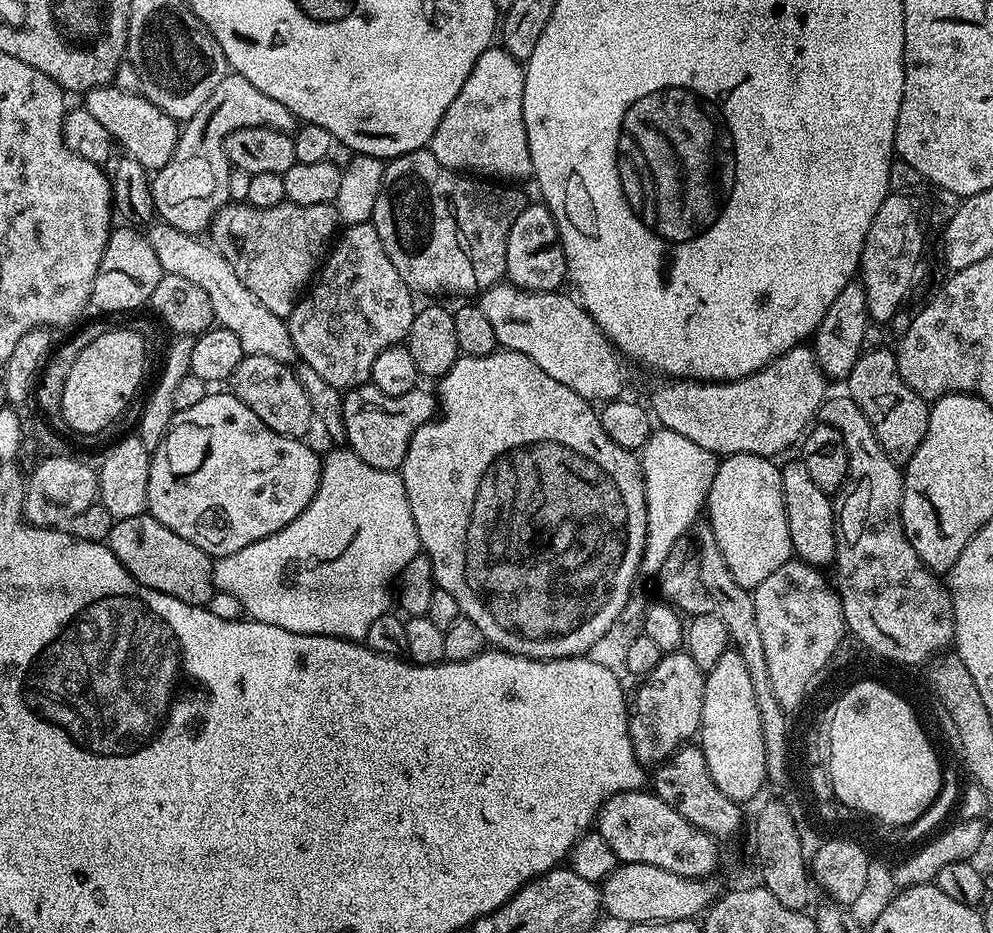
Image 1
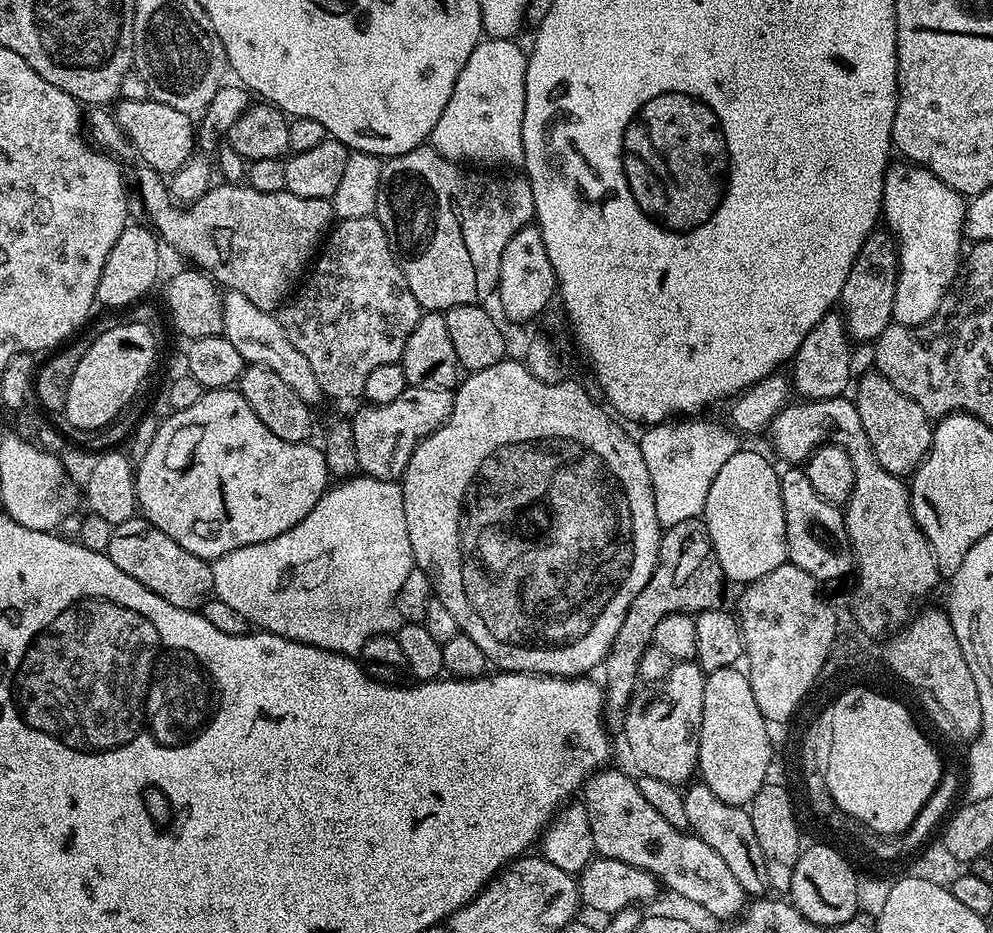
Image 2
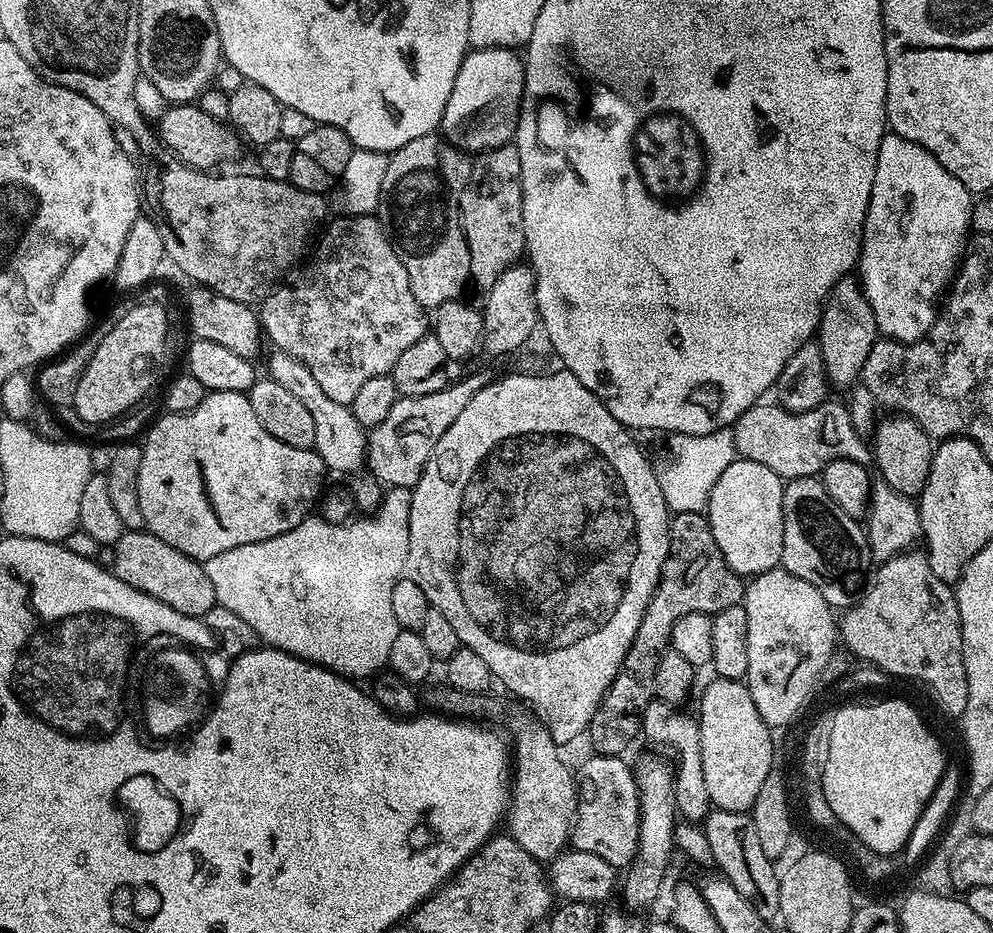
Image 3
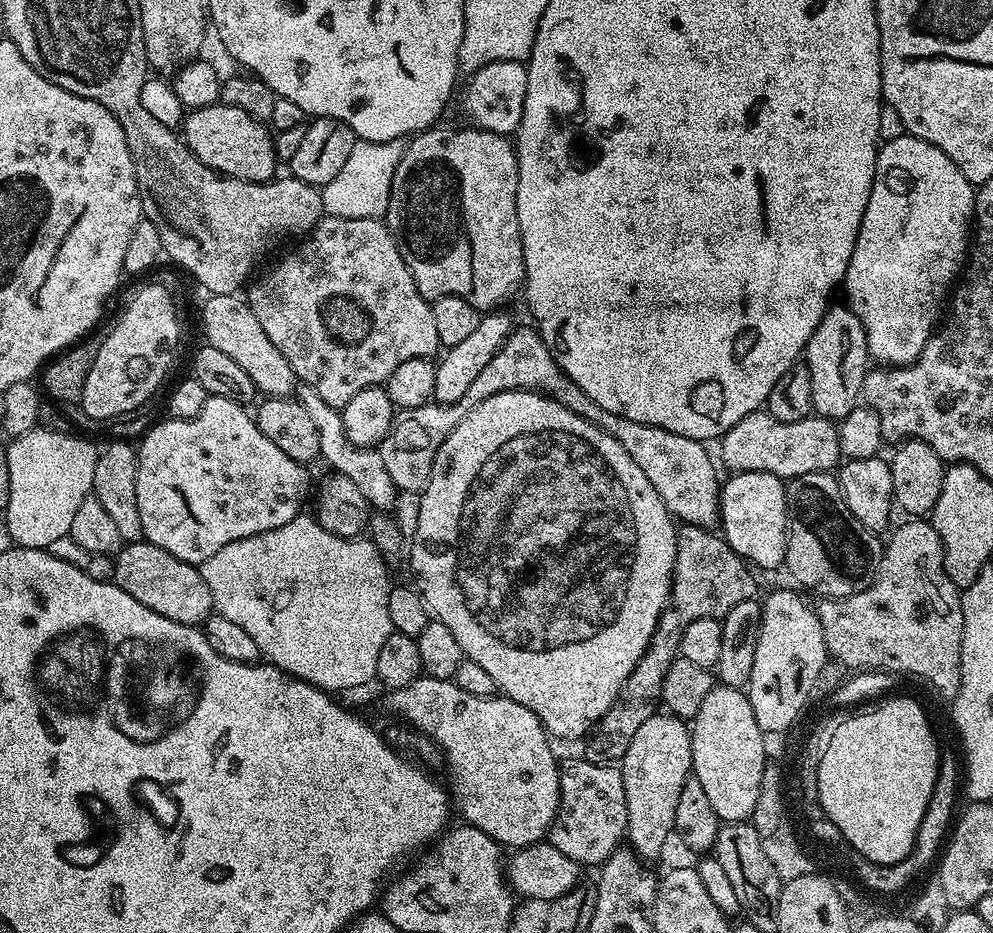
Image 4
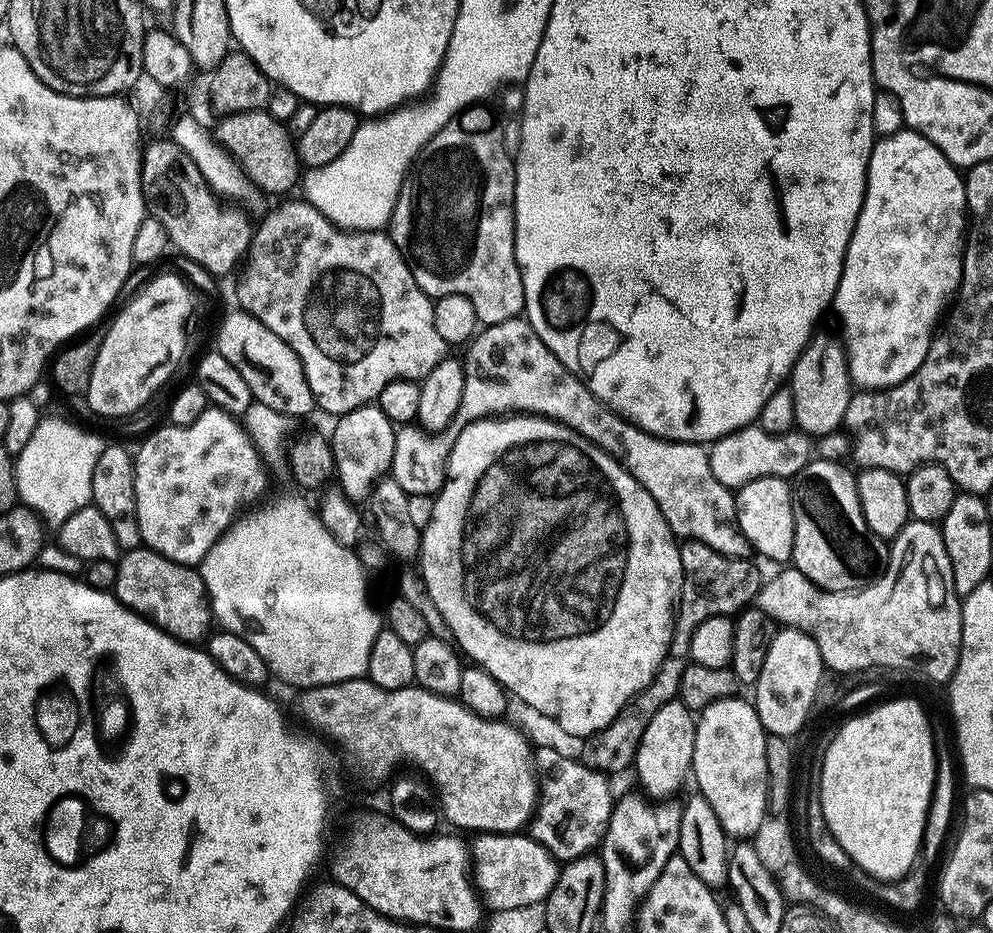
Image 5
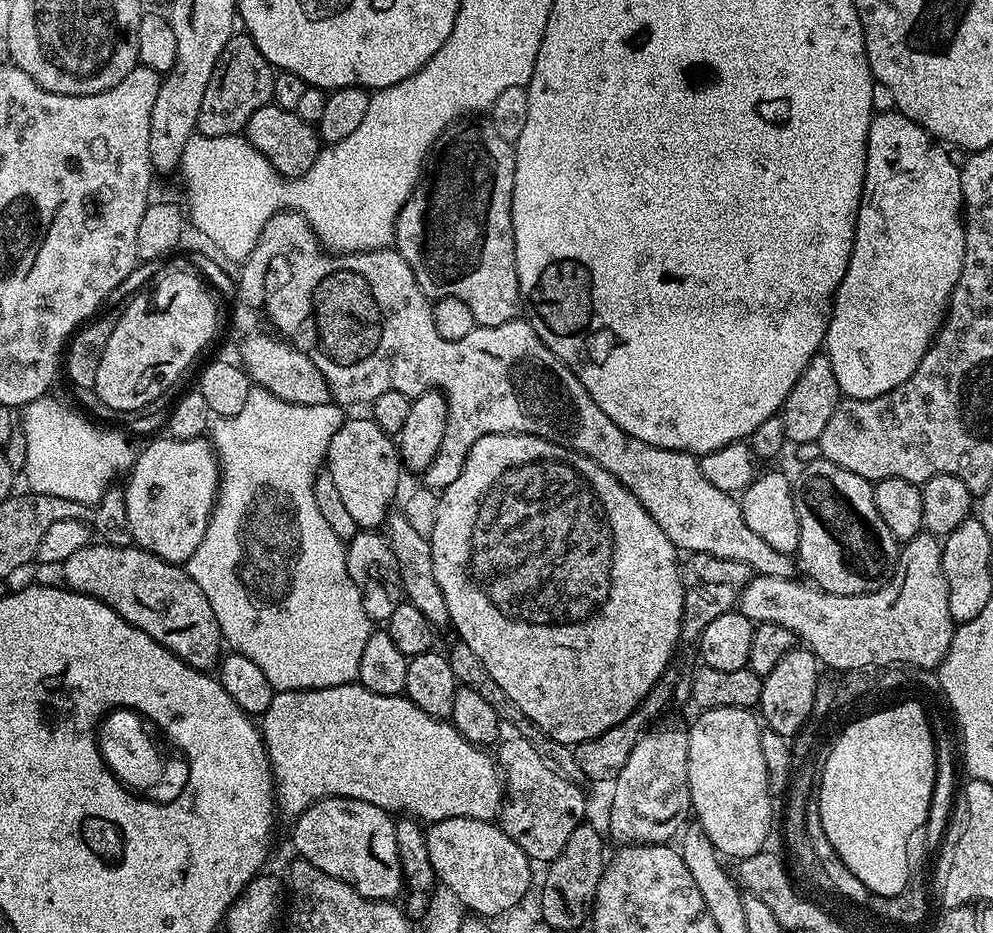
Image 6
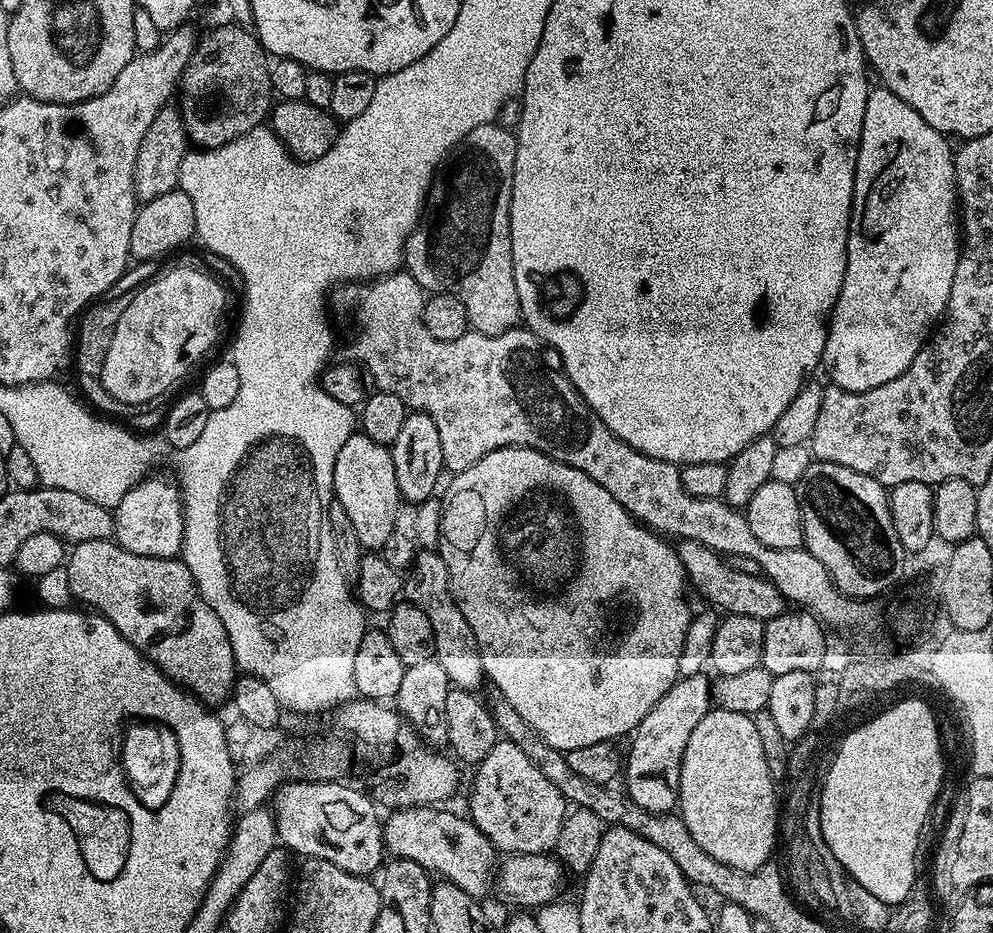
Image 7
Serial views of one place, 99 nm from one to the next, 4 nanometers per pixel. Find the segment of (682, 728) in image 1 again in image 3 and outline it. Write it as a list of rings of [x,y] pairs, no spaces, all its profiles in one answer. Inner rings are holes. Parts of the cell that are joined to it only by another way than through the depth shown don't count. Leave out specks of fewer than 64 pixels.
[[[653,702],[648,705],[642,721],[643,739],[648,739],[656,749],[674,759],[676,777],[676,810],[685,821],[703,822],[713,811],[710,793],[706,791],[706,777],[702,775],[702,746],[700,745],[700,722],[695,715],[687,716],[679,707]]]

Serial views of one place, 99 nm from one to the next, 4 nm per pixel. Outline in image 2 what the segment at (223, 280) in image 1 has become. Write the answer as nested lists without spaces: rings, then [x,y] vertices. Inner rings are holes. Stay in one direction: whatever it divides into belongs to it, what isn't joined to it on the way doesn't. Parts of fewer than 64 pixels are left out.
[[[227,291],[222,299],[223,335],[237,347],[238,354],[241,354],[245,363],[266,366],[277,374],[286,386],[290,386],[294,394],[302,398],[302,402],[310,406],[316,406],[319,400],[325,399],[324,391],[321,390],[310,362],[295,349],[294,344],[282,330],[279,319],[273,313],[259,309],[254,302],[237,292]]]

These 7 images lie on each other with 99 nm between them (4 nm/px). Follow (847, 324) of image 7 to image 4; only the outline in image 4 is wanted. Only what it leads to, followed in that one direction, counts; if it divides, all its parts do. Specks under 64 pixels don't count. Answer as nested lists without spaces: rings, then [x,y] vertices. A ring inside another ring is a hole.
[[[899,135],[894,137],[893,140],[885,139],[877,151],[870,202],[866,202],[866,214],[862,214],[862,226],[858,230],[858,238],[854,242],[854,254],[850,258],[848,269],[842,281],[842,292],[848,295],[846,303],[858,318],[858,322],[864,331],[869,357],[877,365],[893,368],[901,368],[904,364],[914,363],[918,354],[922,354],[926,342],[932,337],[933,331],[937,327],[936,319],[940,316],[940,307],[943,304],[945,307],[950,296],[950,289],[957,283],[958,277],[966,264],[966,257],[970,251],[970,225],[974,220],[974,205],[976,202],[973,184],[965,178],[962,170],[958,170],[958,166],[954,166],[954,162],[950,162],[950,158],[946,158],[946,154],[942,150],[938,150],[938,146],[934,146],[917,136]]]

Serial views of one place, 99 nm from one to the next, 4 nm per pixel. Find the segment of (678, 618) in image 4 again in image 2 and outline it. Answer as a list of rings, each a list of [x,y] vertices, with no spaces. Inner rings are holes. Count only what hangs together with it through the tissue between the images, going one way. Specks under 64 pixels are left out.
[[[686,518],[686,522],[674,522],[674,526],[663,529],[654,574],[650,574],[650,582],[642,586],[638,598],[630,602],[630,610],[626,610],[626,618],[622,618],[622,626],[618,626],[618,634],[614,634],[614,642],[602,665],[604,719],[609,729],[619,729],[623,725],[628,706],[637,695],[638,664],[642,662],[642,654],[646,654],[653,644],[658,622],[662,622],[666,614],[695,614],[721,607],[724,584],[726,577],[712,549],[708,527],[703,519]]]

